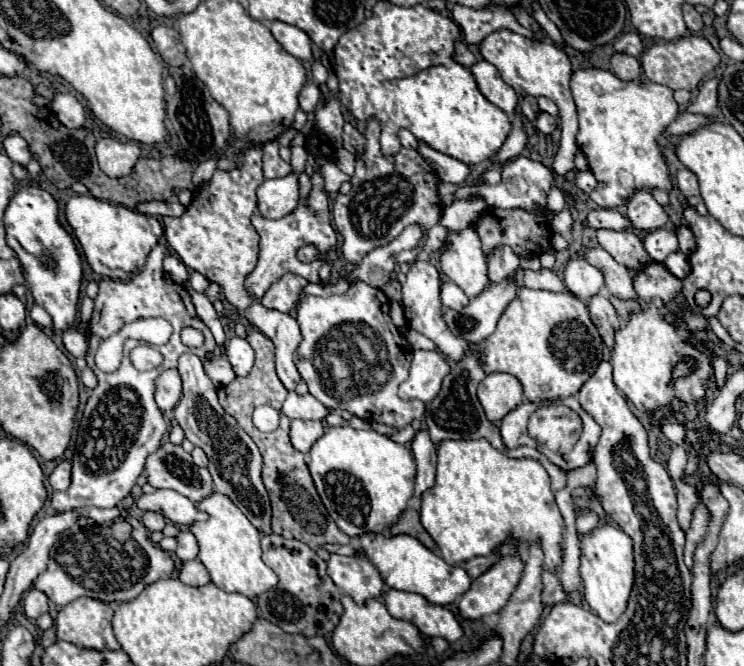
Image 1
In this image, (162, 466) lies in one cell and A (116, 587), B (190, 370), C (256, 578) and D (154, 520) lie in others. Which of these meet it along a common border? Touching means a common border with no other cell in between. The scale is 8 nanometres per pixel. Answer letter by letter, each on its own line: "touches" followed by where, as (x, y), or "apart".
A: apart
B: touches (211, 477)
C: touches (206, 497)
D: apart

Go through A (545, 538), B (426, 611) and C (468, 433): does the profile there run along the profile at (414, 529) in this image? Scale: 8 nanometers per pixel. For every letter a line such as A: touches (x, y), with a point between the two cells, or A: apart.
A: touches (428, 533)
B: apart
C: apart

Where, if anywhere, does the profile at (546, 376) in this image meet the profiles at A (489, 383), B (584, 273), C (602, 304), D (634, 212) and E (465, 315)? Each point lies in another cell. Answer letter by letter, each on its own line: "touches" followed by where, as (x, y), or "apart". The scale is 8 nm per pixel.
A: touches (511, 375)
B: touches (575, 295)
C: touches (595, 326)
D: apart
E: touches (501, 316)

